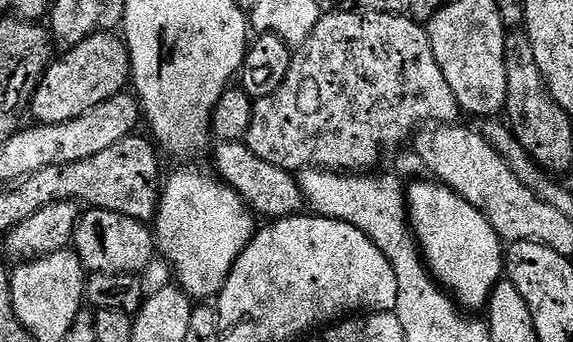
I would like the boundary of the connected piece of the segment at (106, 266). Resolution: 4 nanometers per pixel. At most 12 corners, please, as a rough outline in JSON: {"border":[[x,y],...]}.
{"border":[[89,208],[71,248],[89,274],[143,274],[154,235],[143,221]]}

